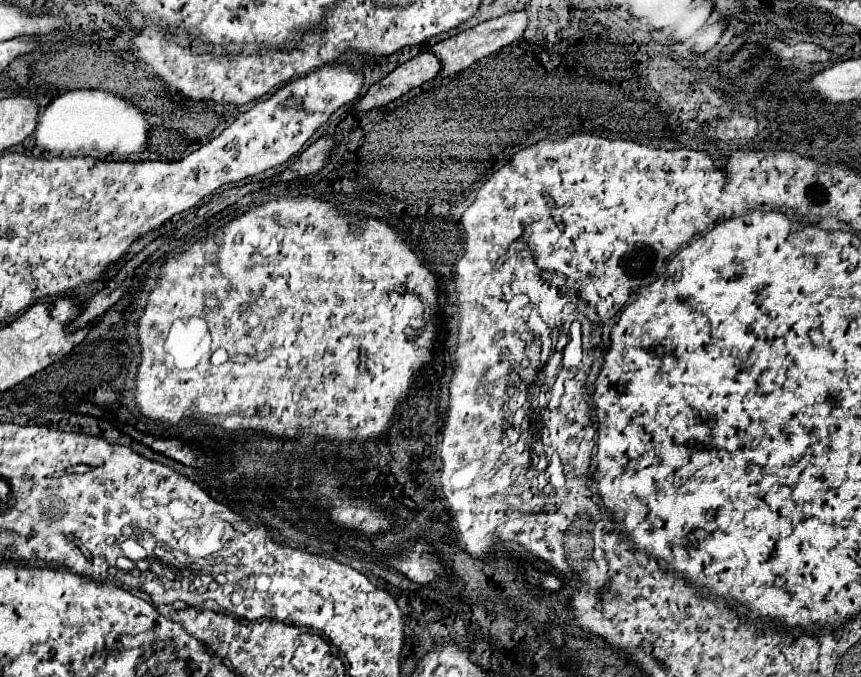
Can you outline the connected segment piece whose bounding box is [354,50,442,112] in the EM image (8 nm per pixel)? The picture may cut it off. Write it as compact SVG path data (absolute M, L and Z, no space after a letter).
M424 50L416 58L400 64L384 80L370 86L368 94L354 106L354 112L364 112L364 110L386 106L388 102L400 98L408 90L422 86L428 80L434 80L440 70L442 70L440 60L434 56L434 52Z

